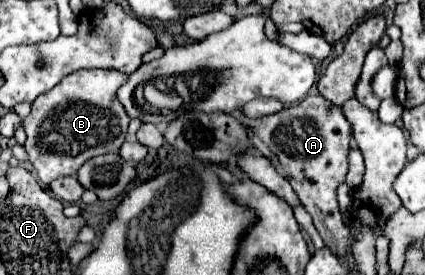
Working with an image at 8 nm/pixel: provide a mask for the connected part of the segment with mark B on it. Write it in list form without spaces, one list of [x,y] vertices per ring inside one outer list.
[[[79,69],[71,75],[67,75],[59,85],[55,85],[51,91],[43,93],[39,99],[33,101],[31,113],[23,121],[23,129],[27,133],[25,149],[29,153],[29,159],[39,175],[39,179],[49,185],[51,181],[59,177],[77,175],[79,167],[95,157],[105,153],[119,153],[121,143],[125,141],[127,127],[129,127],[129,115],[125,107],[117,99],[117,89],[127,81],[127,73],[115,71],[115,69]]]

